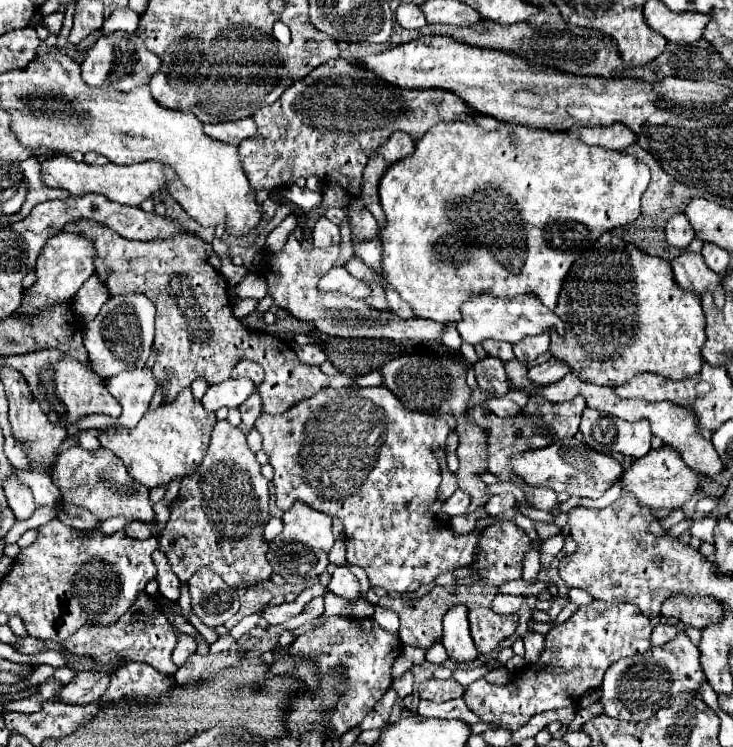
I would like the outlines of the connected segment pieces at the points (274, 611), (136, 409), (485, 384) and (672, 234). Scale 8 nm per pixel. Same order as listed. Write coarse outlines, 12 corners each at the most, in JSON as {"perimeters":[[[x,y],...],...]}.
{"perimeters":[[[299,602],[265,610],[269,624],[283,624],[301,614]],[[151,368],[107,380],[123,404],[119,424],[133,428],[149,408],[157,380]],[[487,356],[475,368],[481,390],[501,396],[511,388],[501,360]],[[675,214],[665,226],[671,246],[687,248],[695,238],[685,214]]]}

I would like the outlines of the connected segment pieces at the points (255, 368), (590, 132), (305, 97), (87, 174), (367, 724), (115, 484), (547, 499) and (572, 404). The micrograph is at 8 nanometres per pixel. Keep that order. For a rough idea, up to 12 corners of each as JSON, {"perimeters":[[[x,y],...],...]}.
{"perimeters":[[[239,360],[233,378],[245,376],[261,384],[263,370],[251,360]],[[625,124],[579,128],[589,146],[625,150],[637,136]],[[335,58],[255,112],[255,192],[317,176],[361,194],[369,152],[471,114]],[[41,162],[49,188],[139,206],[175,172],[161,162]],[[372,710],[359,727],[362,731],[381,728],[384,719]],[[73,446],[51,478],[97,520],[155,520],[149,488],[105,448]],[[531,488],[531,506],[553,510],[559,500],[553,490]],[[529,396],[515,416],[484,406],[469,421],[487,430],[489,472],[523,482],[507,468],[513,452],[545,448],[579,430],[585,398]]]}

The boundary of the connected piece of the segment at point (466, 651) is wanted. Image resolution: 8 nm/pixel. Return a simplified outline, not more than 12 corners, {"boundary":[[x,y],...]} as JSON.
{"boundary":[[459,604],[443,616],[443,646],[455,662],[479,656]]}

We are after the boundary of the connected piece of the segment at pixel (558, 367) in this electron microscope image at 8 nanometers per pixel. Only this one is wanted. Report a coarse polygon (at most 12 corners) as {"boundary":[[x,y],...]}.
{"boundary":[[551,356],[529,370],[529,380],[551,384],[573,370]]}

